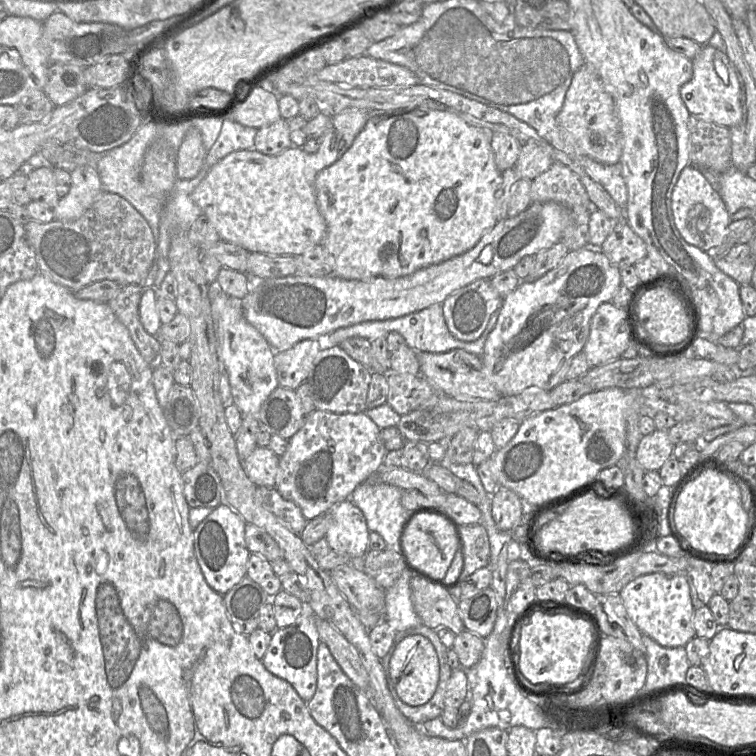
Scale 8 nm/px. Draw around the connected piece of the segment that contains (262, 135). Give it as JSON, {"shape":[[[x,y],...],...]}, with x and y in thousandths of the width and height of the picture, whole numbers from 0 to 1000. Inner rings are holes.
{"shape":[[[373,156],[343,169],[336,184],[336,197],[351,205],[369,204],[385,193],[381,159]]]}

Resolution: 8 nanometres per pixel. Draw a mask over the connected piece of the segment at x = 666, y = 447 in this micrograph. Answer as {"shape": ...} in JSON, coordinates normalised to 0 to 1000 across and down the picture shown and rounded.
{"shape":[[[866,569],[849,578],[841,597],[841,608],[854,624],[872,623],[889,603],[890,593],[884,570]]]}

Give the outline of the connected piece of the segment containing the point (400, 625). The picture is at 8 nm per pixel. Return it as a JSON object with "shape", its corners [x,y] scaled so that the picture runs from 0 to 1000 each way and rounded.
{"shape":[[[534,753],[525,770],[511,780],[509,821],[526,837],[558,825],[548,807],[542,769],[546,759]]]}

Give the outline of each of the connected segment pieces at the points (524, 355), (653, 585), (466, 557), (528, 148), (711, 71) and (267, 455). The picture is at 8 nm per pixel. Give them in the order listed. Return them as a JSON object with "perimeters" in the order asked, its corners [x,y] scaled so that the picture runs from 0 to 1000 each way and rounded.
{"perimeters":[[[[779,324],[753,332],[737,353],[716,368],[704,373],[689,372],[665,396],[657,427],[643,450],[636,475],[644,501],[664,524],[706,515],[729,517],[747,504],[755,475],[770,466],[784,415],[796,401],[808,398],[820,377],[820,356],[808,349],[794,329]]],[[[861,758],[836,766],[819,783],[823,798],[839,825],[872,853],[902,854],[919,843],[915,827],[918,803],[905,759]]],[[[636,692],[607,694],[611,718],[610,767],[616,766],[628,755],[643,750],[648,743],[648,718],[646,705]]],[[[692,189],[687,209],[679,221],[688,237],[706,238],[724,226],[733,212],[728,202],[708,189]]],[[[938,58],[929,60],[915,79],[917,102],[899,116],[899,127],[909,146],[921,156],[967,169],[981,156],[979,111],[974,94],[959,69]]],[[[340,590],[320,610],[329,634],[341,644],[364,644],[369,618],[369,603],[356,591]]]]}

